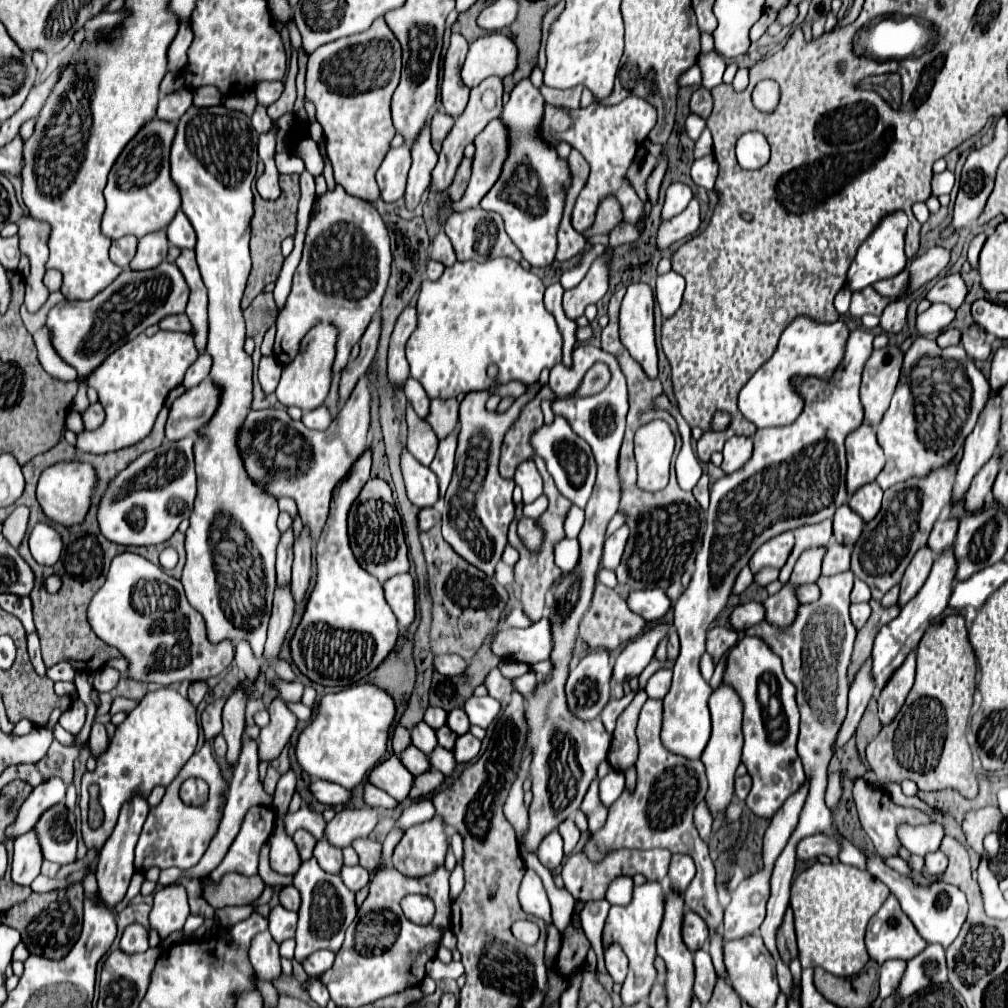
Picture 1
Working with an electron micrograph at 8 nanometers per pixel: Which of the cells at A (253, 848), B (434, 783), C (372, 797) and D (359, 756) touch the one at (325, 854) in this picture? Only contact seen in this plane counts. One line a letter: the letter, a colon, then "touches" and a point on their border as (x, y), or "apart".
A: apart
B: apart
C: apart
D: apart

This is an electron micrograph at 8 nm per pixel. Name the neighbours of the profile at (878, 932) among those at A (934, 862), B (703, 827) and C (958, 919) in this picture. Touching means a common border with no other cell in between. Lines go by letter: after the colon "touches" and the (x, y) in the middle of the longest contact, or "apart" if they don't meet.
A: apart
B: apart
C: touches (909, 918)

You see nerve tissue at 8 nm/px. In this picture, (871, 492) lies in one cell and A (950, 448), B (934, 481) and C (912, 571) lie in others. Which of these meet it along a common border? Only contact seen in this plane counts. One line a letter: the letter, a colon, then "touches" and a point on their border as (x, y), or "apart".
A: touches (879, 485)
B: touches (879, 510)
C: apart

